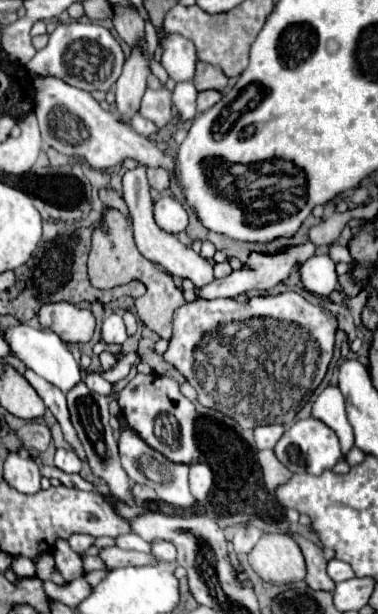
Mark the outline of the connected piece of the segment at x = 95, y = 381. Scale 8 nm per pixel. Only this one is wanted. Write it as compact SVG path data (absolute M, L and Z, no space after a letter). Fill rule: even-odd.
M88 373L86 379L84 379L84 383L88 385L90 391L96 391L96 393L100 393L100 395L106 395L106 393L112 391L112 385L110 385L108 381L104 381L104 379L102 379L100 375L96 375L96 373Z

